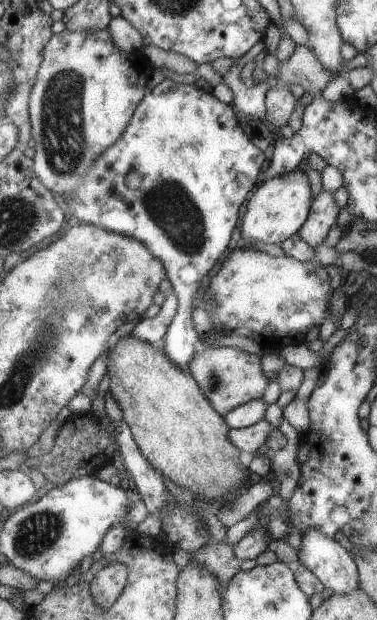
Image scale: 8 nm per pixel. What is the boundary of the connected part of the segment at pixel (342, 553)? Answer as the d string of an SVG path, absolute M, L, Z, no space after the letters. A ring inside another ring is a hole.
M308 528L302 535L302 547L298 552L302 564L336 594L349 594L361 587L361 569L356 555L348 551L339 540L328 535L322 528Z

